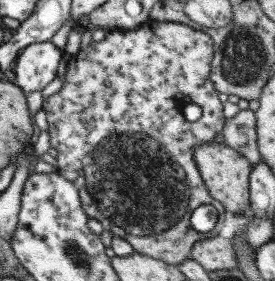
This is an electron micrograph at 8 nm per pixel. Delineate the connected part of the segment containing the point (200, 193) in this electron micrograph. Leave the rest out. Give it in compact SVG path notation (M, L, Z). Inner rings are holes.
M149 19L132 30L111 29L106 30L105 38L99 42L92 42L91 45L81 48L76 54L71 54L68 60L66 76L63 79L63 86L58 93L44 99L44 113L48 122L51 147L58 152L56 154L55 172L76 186L82 208L88 218L93 218L102 223L102 226L132 245L132 248L140 254L150 258L157 258L171 265L177 265L189 258L192 245L198 240L212 238L222 230L225 206L210 196L210 192L201 177L196 161L194 160L194 149L207 142L212 142L216 134L222 132L225 124L222 102L218 99L219 93L214 89L210 79L211 63L214 56L214 43L212 38L194 27L186 26L179 22L155 21ZM187 104L198 104L202 108L201 117L196 122L188 122L184 117L183 110ZM211 204L216 207L218 218L216 226L208 232L198 232L191 225L191 214L199 206Z

